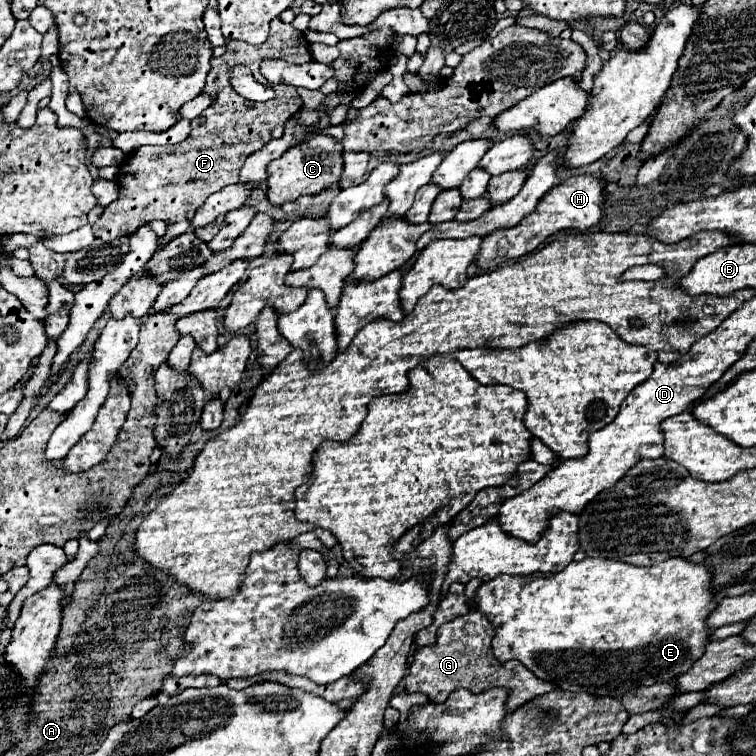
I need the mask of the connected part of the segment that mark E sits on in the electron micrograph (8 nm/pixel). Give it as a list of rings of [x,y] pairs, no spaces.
[[[585,558],[581,562],[571,562],[557,574],[501,574],[481,584],[475,594],[475,608],[487,614],[495,628],[491,646],[499,662],[519,660],[541,680],[569,692],[587,692],[597,698],[621,698],[641,686],[673,682],[703,656],[711,638],[705,618],[717,608],[711,580],[711,570],[707,566],[689,562],[687,558],[669,558],[653,566]]]

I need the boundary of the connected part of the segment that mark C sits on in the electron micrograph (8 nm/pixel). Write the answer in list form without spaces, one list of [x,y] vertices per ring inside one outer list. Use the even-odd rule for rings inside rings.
[[[309,134],[305,142],[293,146],[281,158],[269,162],[267,166],[267,200],[273,206],[283,206],[285,202],[295,202],[301,196],[313,196],[327,190],[331,184],[339,182],[343,172],[343,158],[339,142],[327,134]]]

